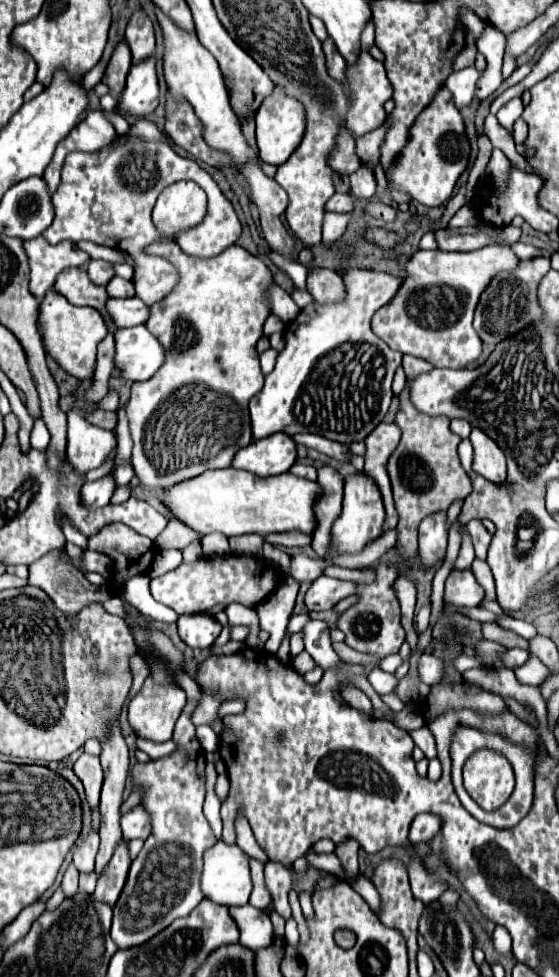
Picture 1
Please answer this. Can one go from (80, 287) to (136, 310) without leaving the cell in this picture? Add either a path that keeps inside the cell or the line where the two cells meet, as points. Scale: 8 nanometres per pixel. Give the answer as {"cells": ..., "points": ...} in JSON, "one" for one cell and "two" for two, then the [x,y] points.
{"cells":"two","points":[[109,298],[108,302],[106,303],[106,307],[108,313],[110,314],[111,320],[113,321],[113,324],[116,324],[119,328]]}

